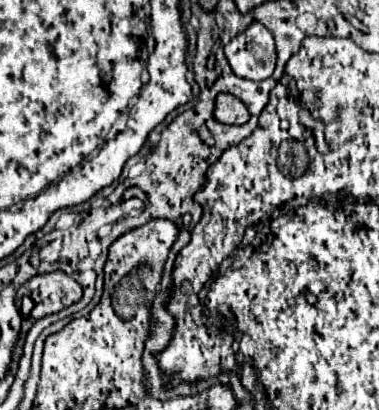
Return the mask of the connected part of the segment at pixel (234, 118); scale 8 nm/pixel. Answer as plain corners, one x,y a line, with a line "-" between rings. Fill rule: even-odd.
220,93
216,97
214,115
216,115
218,121
228,123
228,125
242,125
250,119
250,113
248,113
246,105
230,93

